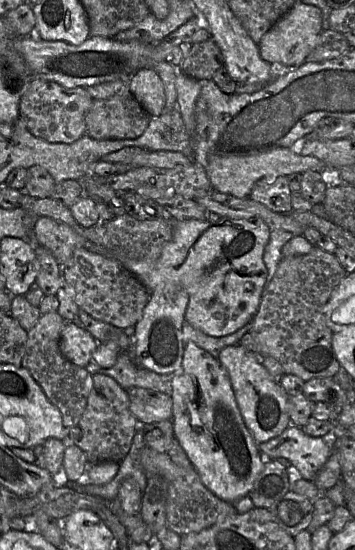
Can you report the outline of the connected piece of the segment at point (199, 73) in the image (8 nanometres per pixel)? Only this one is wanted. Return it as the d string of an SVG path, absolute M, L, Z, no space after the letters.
M210 37L204 42L192 44L177 71L199 81L212 79L214 73L224 66L224 58L215 41Z

